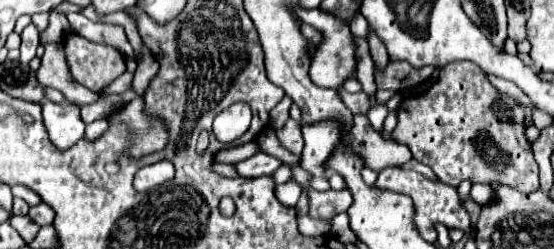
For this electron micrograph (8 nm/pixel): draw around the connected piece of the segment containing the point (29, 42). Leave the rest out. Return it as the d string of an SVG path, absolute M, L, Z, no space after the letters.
M29 24L21 34L21 62L29 64L35 58L35 50L39 46L39 30Z

